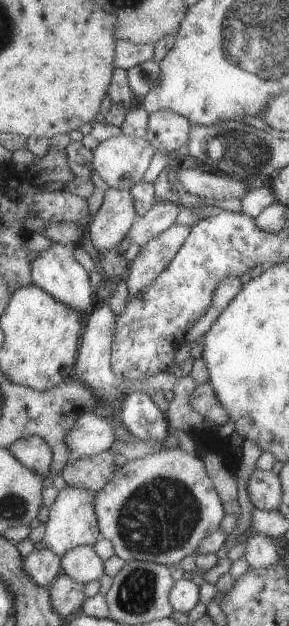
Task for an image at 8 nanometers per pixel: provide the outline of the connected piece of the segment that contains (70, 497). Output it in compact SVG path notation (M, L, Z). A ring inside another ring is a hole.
M65 487L57 495L54 504L49 508L49 520L45 524L46 532L41 545L64 556L71 548L80 545L94 545L100 539L100 530L96 510L94 510L94 494L84 488Z

